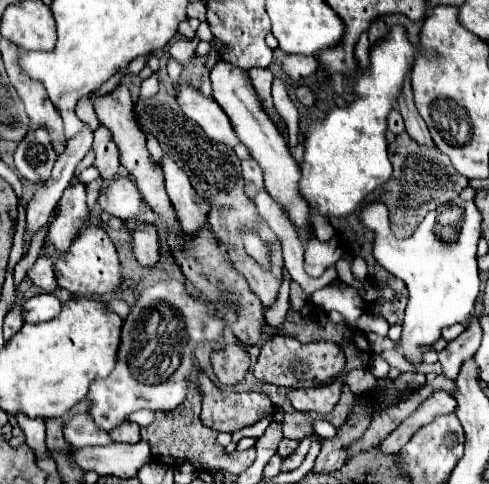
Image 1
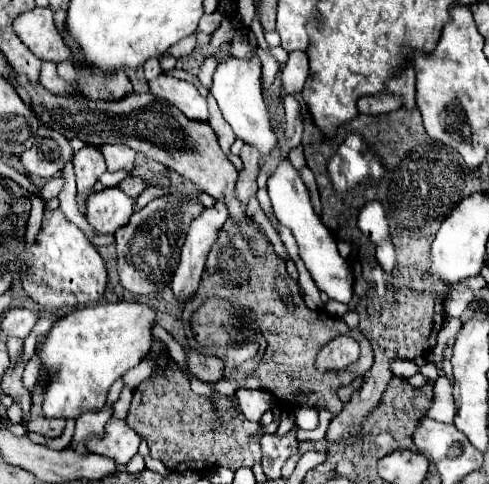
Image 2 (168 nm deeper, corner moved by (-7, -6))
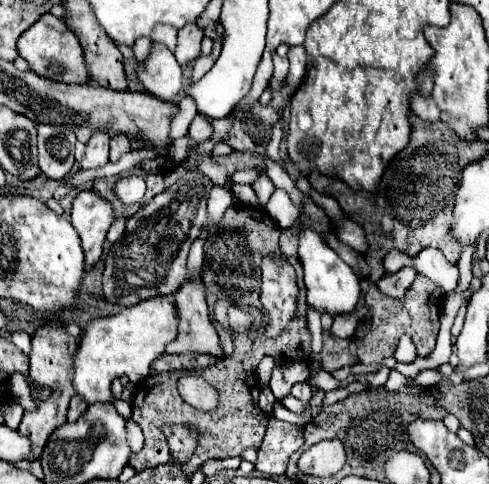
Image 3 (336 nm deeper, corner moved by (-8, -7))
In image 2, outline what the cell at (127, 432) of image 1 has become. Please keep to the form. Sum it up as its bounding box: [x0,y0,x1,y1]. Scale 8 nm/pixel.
[69,417,139,465]

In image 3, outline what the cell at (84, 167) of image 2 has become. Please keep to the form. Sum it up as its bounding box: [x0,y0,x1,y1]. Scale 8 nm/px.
[80,132,110,170]

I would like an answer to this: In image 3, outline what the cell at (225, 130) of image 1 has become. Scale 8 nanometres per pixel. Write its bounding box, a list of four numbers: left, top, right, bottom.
[138,42,182,102]

